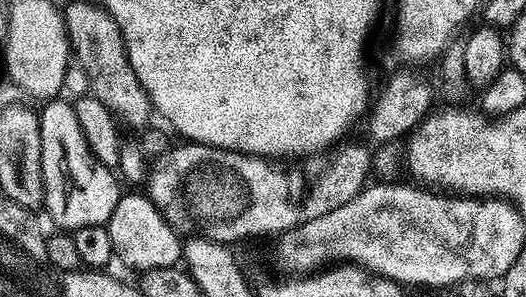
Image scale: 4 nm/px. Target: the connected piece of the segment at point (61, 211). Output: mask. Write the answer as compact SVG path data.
M53 98L39 109L38 115L42 134L43 211L48 212L60 230L107 225L122 195L117 173L94 158L82 128L78 126L76 109L69 101L67 104L64 98Z

